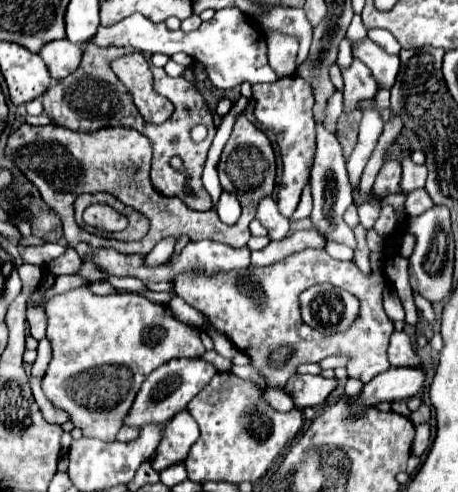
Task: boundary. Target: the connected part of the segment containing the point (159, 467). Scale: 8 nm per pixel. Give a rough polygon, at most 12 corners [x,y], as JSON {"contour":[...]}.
{"contour":[[187,409],[163,425],[151,465],[159,473],[187,459],[199,427]]}

